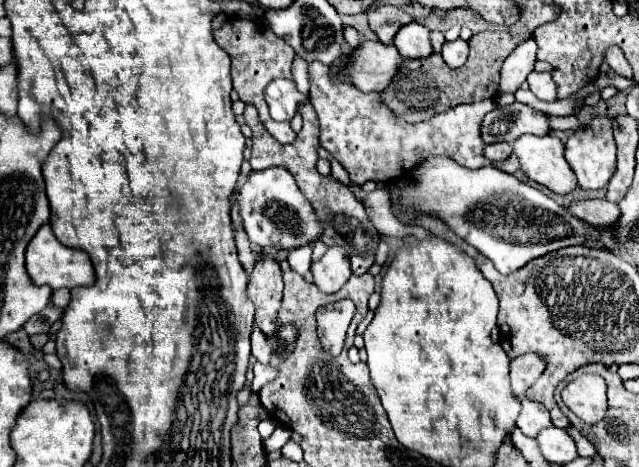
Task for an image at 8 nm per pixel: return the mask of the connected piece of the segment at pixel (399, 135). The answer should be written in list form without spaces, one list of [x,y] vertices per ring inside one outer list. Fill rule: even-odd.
[[[342,55],[330,65],[320,61],[310,63],[310,101],[316,109],[320,123],[320,145],[348,171],[352,183],[390,183],[410,173],[412,167],[432,155],[444,155],[468,169],[498,167],[506,173],[520,169],[520,162],[512,154],[502,163],[492,163],[482,155],[482,119],[496,105],[494,99],[482,99],[468,105],[456,105],[450,111],[438,113],[420,123],[406,123],[398,119],[392,109],[382,101],[380,93],[364,93],[354,87],[344,73],[348,55]]]

